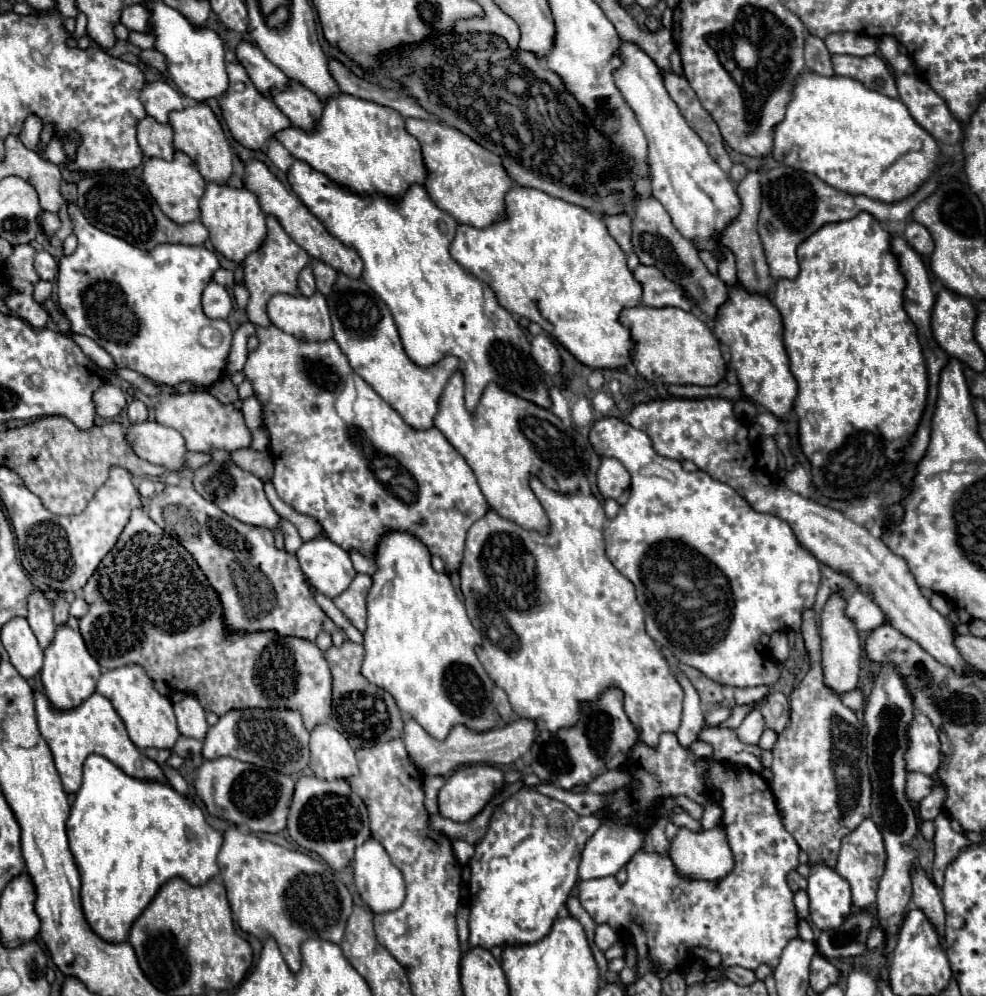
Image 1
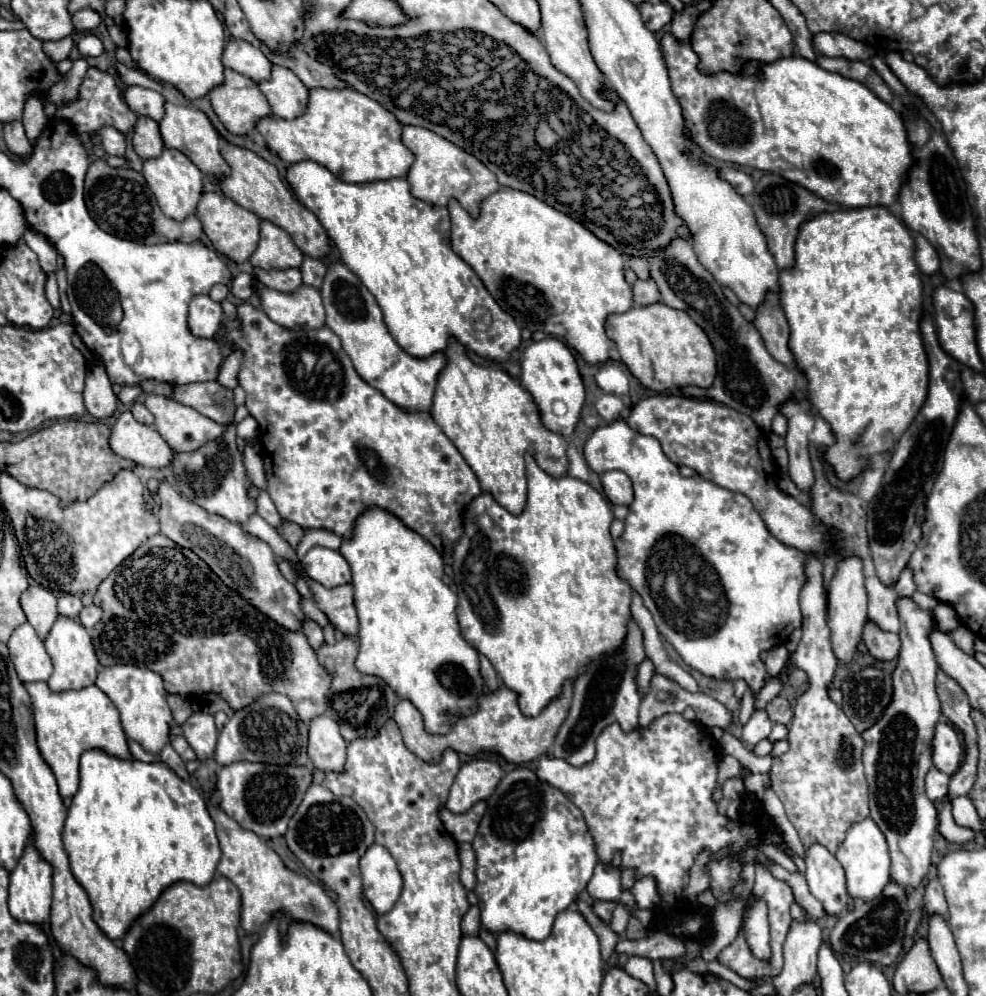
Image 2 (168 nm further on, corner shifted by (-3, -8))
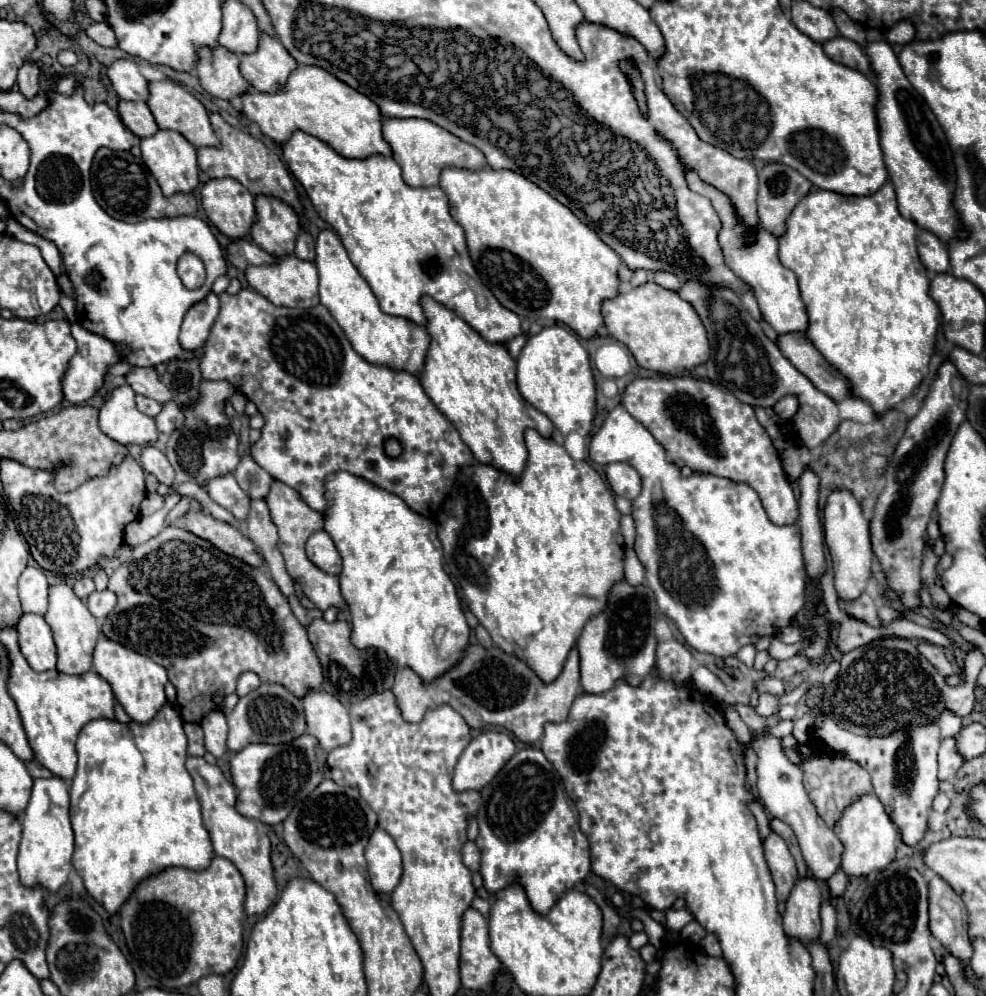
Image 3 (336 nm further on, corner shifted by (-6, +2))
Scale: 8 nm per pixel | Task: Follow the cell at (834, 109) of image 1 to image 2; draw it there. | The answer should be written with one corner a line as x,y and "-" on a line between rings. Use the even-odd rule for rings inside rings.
665,35
661,47
673,93
683,107
685,131
705,155
717,161
731,161
779,173
841,207
891,207
897,201
901,185
905,185
909,169
913,167
913,157
909,157
909,137
905,137
901,115
859,81
829,73
803,57
779,59
765,67
747,63
741,75
703,75
697,69
699,59
689,43
679,45
673,35

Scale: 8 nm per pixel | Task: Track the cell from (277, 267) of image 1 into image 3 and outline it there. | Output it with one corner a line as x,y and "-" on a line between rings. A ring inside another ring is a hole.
256,195
254,207
256,219
250,229
254,243
270,255
290,255
300,231
296,211
272,195

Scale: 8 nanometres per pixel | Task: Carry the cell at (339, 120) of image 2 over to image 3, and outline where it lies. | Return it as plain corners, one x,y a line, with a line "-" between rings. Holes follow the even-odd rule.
300,65
276,93
248,89
240,99
242,113
276,143
284,143
294,131
306,131
348,159
364,159
374,153
392,155
390,145
382,137
382,115
376,103
320,67

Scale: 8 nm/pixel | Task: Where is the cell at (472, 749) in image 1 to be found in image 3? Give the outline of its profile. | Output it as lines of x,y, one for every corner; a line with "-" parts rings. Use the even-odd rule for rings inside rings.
470,643
464,649
460,661
448,669
444,675
436,677
430,683
424,683
410,667
400,667
394,677
392,693
396,695
402,717
410,723
422,721
428,709
438,705
452,705
460,715
464,715
466,723
472,729
500,725
512,731
520,741
532,745
542,737
544,723
554,721
560,723
568,717
570,705
574,703
580,689
580,665
578,665
578,649
574,647
564,663
560,677
552,683
544,683
526,661
502,651
492,645
490,649
482,645
-
456,699
462,705
456,705

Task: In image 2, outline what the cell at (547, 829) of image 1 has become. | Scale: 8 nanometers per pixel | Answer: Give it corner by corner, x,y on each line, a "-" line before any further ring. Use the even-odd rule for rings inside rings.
525,767
509,771
497,785
495,793
487,799
487,813
479,823
473,849
477,855
477,885
473,891
479,897
481,929
495,935
503,931
521,933
533,941
549,937
553,917
577,899
599,861
593,835
589,833
581,811
557,787
539,781
537,775

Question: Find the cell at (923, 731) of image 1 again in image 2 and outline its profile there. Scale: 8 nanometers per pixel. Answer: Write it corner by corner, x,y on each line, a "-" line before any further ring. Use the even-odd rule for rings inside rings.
939,721
933,733
933,767
945,775
953,775
963,761
963,743
947,721

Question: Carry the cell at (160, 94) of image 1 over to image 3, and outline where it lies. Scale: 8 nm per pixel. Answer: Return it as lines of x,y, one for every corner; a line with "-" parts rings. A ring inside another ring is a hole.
116,59
106,67
106,75
114,91
126,101
146,101
148,99
148,81
140,75
138,65
128,59

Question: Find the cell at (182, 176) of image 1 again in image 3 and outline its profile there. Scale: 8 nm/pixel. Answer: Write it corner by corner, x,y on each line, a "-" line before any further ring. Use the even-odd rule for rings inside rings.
158,129
156,135
144,137
140,141
142,149
142,159
146,167
152,171
156,177
160,189
164,195
174,195
178,191
190,193
198,185
198,163
196,163
196,149
178,133
178,131
164,131

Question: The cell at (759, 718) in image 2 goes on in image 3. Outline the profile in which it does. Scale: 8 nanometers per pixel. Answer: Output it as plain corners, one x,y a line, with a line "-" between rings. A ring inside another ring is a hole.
760,693
756,711
760,715
772,715
772,713
776,713
778,711
778,697
776,695
768,695
768,693

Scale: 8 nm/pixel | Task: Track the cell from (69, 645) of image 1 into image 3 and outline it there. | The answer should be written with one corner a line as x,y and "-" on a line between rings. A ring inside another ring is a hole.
60,583
50,587
50,603
44,615
46,623
54,633
54,643
58,647
58,671
68,675
82,675
92,667
92,651
100,635
100,627
96,617
88,611
86,603
78,599
72,591
72,585

